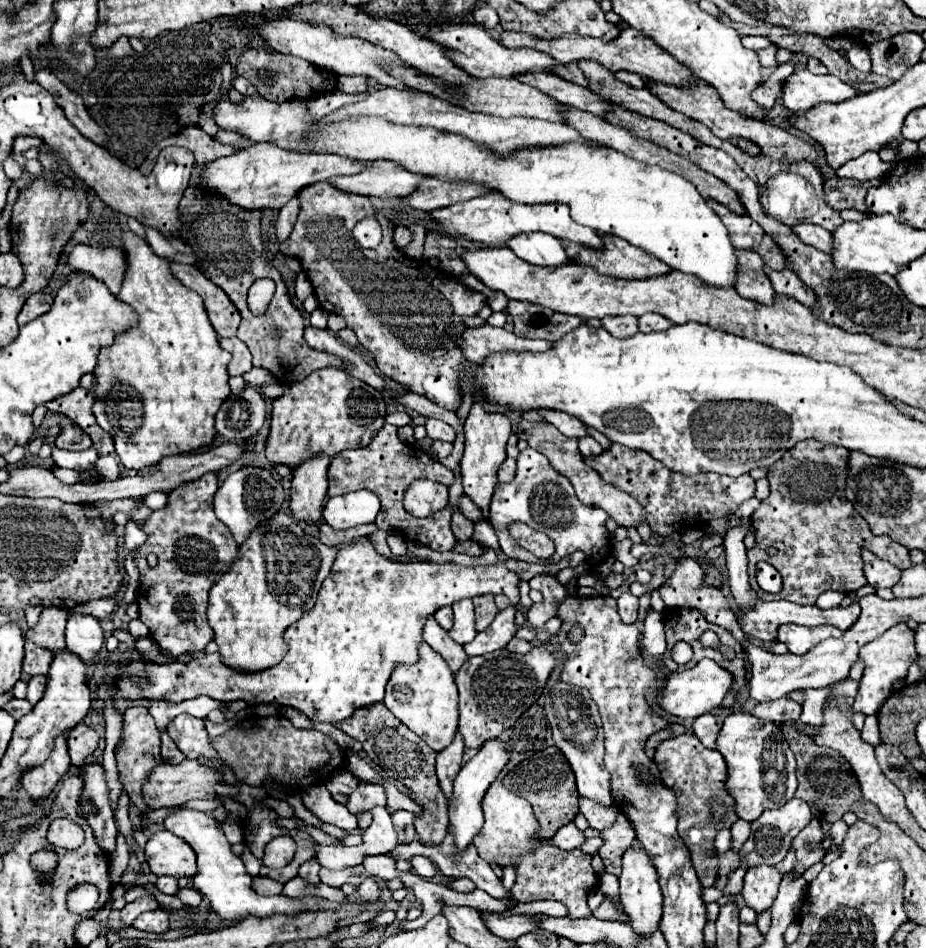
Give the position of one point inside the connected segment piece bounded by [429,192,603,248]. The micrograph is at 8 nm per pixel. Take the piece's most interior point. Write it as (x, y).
(492, 219)

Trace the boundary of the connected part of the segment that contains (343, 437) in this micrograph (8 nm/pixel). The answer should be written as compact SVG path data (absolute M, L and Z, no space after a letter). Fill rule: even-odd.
M321 368L303 382L283 386L285 392L273 402L271 432L265 442L265 456L275 464L285 464L293 472L297 464L313 456L337 456L343 450L365 448L385 424L387 404L383 392L359 384L351 386L351 376L339 368Z

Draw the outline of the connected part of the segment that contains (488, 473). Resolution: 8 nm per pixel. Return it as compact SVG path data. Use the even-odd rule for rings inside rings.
M473 404L465 420L465 454L461 458L463 494L473 500L483 512L483 520L489 520L489 504L497 486L497 470L507 458L505 444L511 436L511 422L503 414L487 414L479 404Z

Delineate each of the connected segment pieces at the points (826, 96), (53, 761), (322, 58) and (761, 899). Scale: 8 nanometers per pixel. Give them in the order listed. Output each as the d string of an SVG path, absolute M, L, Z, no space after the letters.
M795 70L783 84L783 104L791 112L809 110L821 102L843 102L853 98L857 90L837 76L817 76L813 72Z
M59 736L55 740L55 748L51 756L45 760L45 764L31 768L23 774L23 790L27 792L31 802L41 802L47 800L49 794L55 790L57 782L63 778L63 774L69 770L69 754L67 754L67 744L65 736Z
M279 18L279 20L269 20L263 22L261 28L257 28L261 32L261 36L265 36L267 44L281 54L289 54L289 56L297 56L303 58L311 64L315 64L317 68L325 68L329 72L335 74L347 74L347 76L357 76L357 74L365 74L371 80L383 84L383 86L393 86L393 88L407 88L401 80L389 76L379 62L383 60L393 60L397 62L399 58L393 52L387 52L383 48L377 48L375 44L369 44L361 38L351 38L351 36L337 36L331 28L325 28L323 24L309 24L305 20L291 20L291 18Z
M753 866L745 874L745 886L743 886L743 898L745 904L755 910L757 914L769 910L773 906L773 900L779 890L781 874L773 866Z

